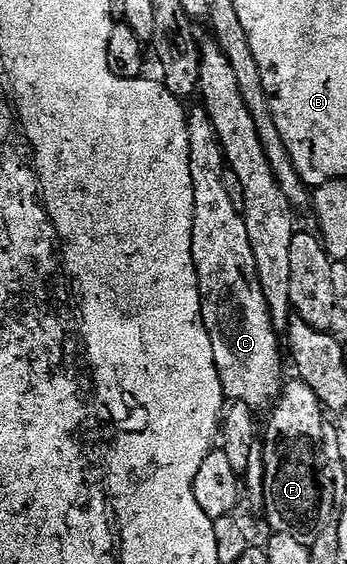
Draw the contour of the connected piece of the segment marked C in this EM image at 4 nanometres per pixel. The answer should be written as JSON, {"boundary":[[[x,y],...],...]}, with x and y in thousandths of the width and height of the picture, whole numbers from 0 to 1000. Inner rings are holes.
{"boundary":[[[585,191],[548,193],[539,207],[545,282],[562,340],[556,459],[579,512],[579,566],[608,596],[608,617],[620,624],[620,645],[631,674],[648,690],[651,707],[697,713],[732,723],[764,718],[772,722],[816,697],[816,676],[810,677],[816,606],[813,601],[810,606],[798,601],[807,599],[804,587],[787,580],[787,562],[769,546],[769,525],[758,525],[758,511],[746,504],[746,482],[735,475],[735,447],[723,447],[723,426],[712,426],[706,381],[666,355],[666,348],[654,348],[654,333],[643,333],[643,305],[654,300],[654,289],[648,273],[637,268],[637,254],[625,248],[620,220],[608,220],[608,206]]]}

